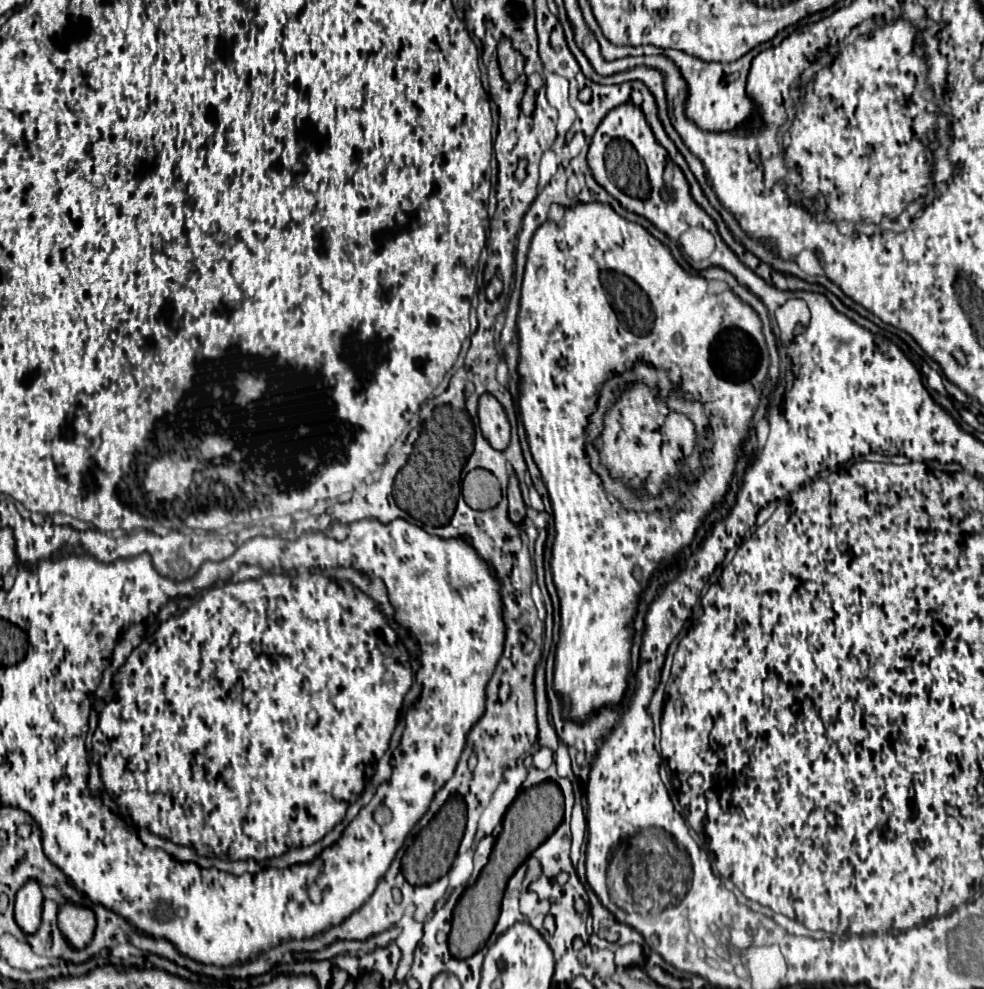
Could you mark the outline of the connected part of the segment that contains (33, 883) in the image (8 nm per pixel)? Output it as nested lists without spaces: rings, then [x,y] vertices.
[[[28,880],[16,894],[14,918],[26,934],[34,934],[42,920],[42,890],[38,880]]]

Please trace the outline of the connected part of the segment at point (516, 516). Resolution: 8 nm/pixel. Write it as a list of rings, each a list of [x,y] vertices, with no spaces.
[[[516,476],[510,478],[510,486],[508,486],[508,518],[514,524],[522,524],[526,518],[526,508],[520,496],[520,488],[518,488],[518,480]]]

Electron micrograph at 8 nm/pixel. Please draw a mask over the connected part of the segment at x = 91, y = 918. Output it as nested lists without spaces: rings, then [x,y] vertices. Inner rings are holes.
[[[66,902],[58,912],[58,926],[74,948],[84,948],[96,930],[96,916],[88,908]]]

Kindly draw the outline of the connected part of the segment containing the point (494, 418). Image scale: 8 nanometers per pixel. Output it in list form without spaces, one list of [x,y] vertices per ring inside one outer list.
[[[490,394],[480,396],[478,418],[480,418],[480,430],[484,438],[492,444],[492,448],[504,452],[510,442],[510,424],[504,414],[504,408],[494,396]]]

